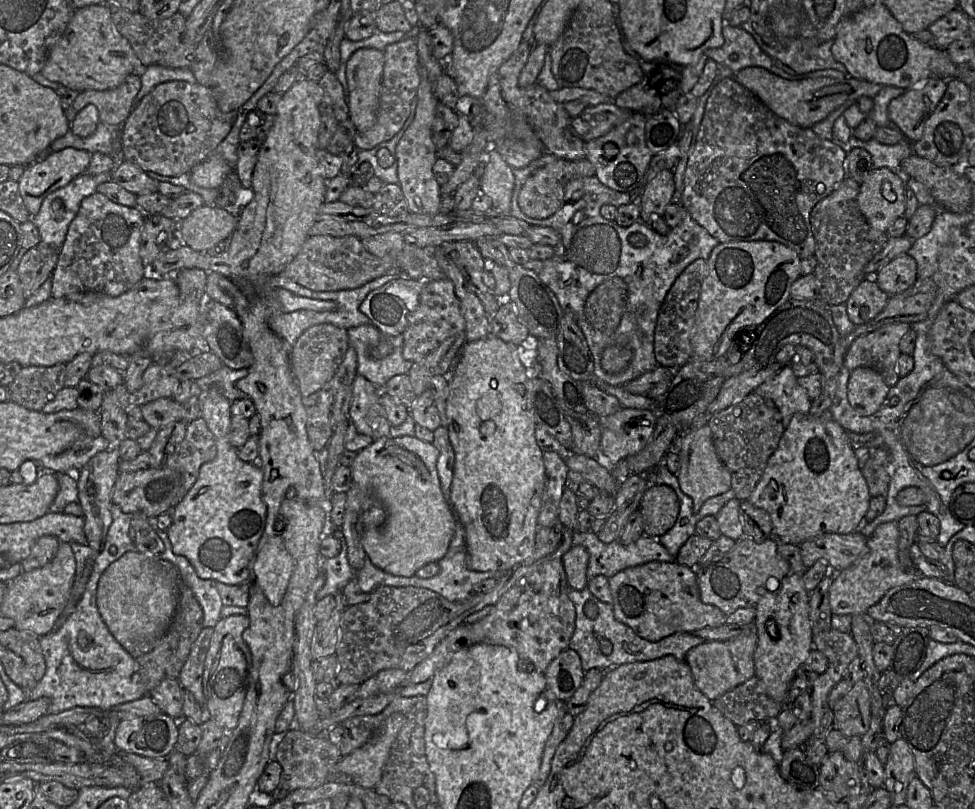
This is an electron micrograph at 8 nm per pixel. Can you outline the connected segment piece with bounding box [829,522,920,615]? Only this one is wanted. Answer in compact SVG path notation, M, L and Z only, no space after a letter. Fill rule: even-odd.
M886 522L880 524L867 539L867 552L861 556L849 568L837 572L834 576L830 587L830 607L833 614L853 615L865 614L866 611L886 594L886 592L894 587L908 584L917 578L916 575L909 573L903 569L898 559L898 540L899 540L898 522Z

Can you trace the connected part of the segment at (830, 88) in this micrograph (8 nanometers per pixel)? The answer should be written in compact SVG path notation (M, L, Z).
M745 67L735 73L733 77L739 84L754 93L776 115L803 128L811 128L847 101L856 102L862 96L874 98L884 87L856 78L839 80L830 77L817 77L787 80L762 67Z

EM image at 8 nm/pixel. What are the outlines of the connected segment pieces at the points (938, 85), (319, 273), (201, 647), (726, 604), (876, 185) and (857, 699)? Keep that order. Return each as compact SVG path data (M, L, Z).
M930 78L905 89L905 93L889 103L888 116L907 140L917 142L923 135L926 121L946 92L947 80Z
M309 236L297 256L279 274L316 292L359 288L387 274L385 264L363 246L355 236Z
M204 627L193 642L190 653L180 671L178 680L184 690L189 691L195 700L205 706L203 673L205 658L209 649L214 627Z
M750 538L736 541L735 547L727 554L694 569L697 570L702 602L719 608L726 615L731 615L739 608L755 607L761 598L758 592L760 587L766 588L765 584L770 578L777 579L781 584L791 573L789 563L778 553L775 540L757 543Z
M873 168L860 183L857 203L870 226L887 232L906 209L905 184L889 168Z
M863 680L854 683L852 689L833 708L833 728L846 736L862 737L871 722L871 697Z

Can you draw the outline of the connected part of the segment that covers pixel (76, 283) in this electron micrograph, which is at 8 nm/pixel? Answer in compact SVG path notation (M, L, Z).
M100 192L84 198L59 250L51 275L51 297L84 292L117 297L134 287L148 272L140 257L144 219L145 214L139 208L114 203Z

